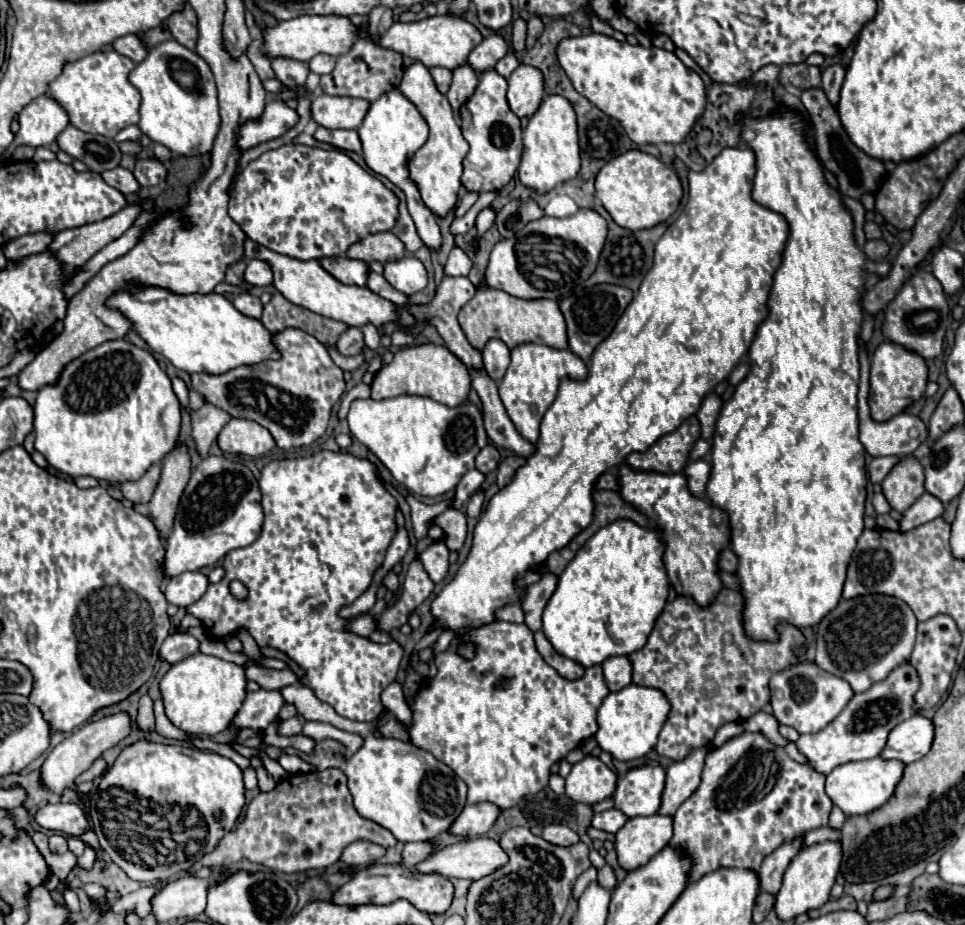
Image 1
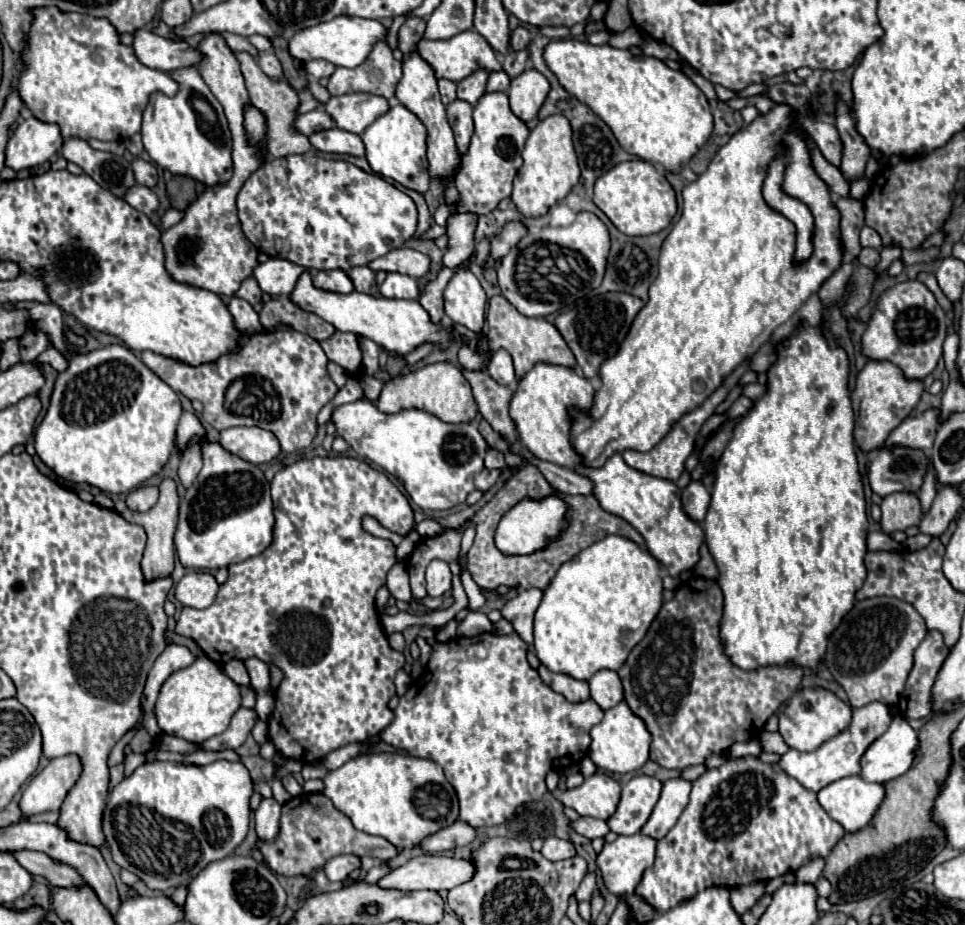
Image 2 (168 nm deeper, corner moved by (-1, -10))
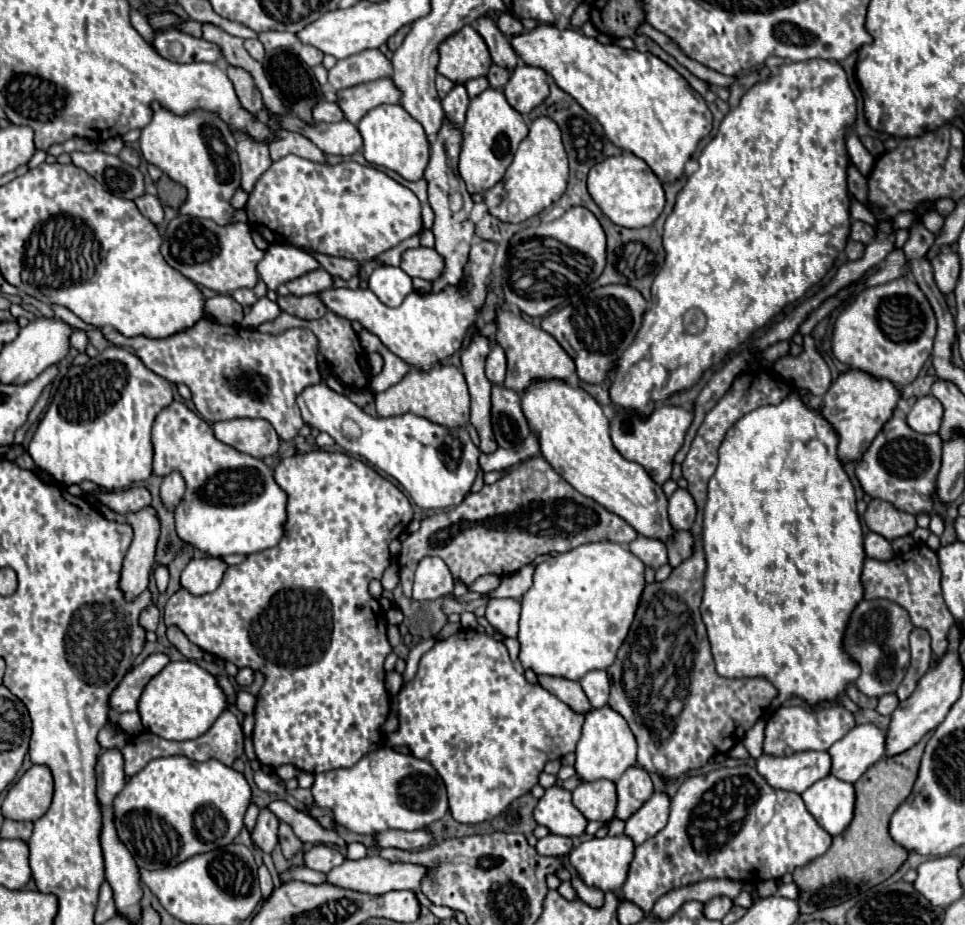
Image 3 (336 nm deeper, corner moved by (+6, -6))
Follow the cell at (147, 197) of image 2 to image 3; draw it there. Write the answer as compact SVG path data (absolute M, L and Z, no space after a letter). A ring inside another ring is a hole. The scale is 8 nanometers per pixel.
M142 194L142 198L136 198L134 204L138 206L138 210L148 218L152 220L154 224L160 224L162 218L164 218L164 212L162 212L162 204L156 196L152 194Z

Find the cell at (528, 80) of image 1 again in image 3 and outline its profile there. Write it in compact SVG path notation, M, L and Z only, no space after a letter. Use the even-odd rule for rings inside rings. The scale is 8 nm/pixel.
M528 64L516 66L508 84L504 86L504 96L514 110L518 110L520 114L528 114L548 96L546 72Z

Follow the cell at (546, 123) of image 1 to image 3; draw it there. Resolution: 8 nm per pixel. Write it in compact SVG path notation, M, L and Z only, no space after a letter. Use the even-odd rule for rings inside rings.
M542 116L530 124L530 132L520 142L518 152L514 154L514 160L508 166L502 182L498 182L484 194L484 202L492 216L504 222L524 222L540 214L552 202L556 202L564 194L566 182L568 182L568 158L562 146L562 134L552 118Z

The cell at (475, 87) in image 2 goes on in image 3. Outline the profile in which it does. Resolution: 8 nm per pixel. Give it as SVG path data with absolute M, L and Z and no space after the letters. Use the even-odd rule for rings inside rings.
M456 84L454 90L450 90L450 94L442 100L442 108L446 112L446 116L450 120L454 120L456 126L462 128L462 122L464 122L464 114L468 110L468 94L466 94L466 88L462 84Z

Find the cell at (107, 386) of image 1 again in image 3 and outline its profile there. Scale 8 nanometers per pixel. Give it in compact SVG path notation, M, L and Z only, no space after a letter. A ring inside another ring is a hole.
M108 346L96 358L90 358L84 366L72 366L60 382L44 418L40 420L28 454L36 466L52 474L60 486L80 484L90 480L106 490L124 490L132 482L142 482L152 474L152 440L150 430L156 416L170 406L172 388L162 376L148 370L140 358L120 346Z

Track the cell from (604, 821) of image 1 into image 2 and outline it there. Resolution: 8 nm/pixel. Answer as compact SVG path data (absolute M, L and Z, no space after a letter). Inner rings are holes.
M581 816L579 820L569 822L569 826L571 826L577 834L581 834L581 836L585 836L585 838L589 838L589 840L593 840L593 838L601 838L601 836L605 836L605 834L609 832L605 820L589 818L589 816L585 816L585 818Z

